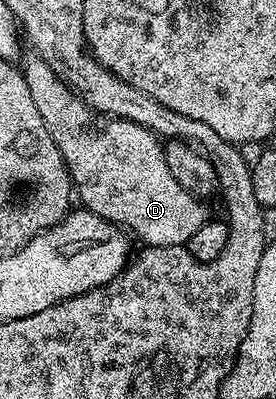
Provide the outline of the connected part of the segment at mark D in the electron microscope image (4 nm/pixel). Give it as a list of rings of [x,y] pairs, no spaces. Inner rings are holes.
[[[27,53],[25,62],[21,72],[26,77],[28,92],[32,92],[40,120],[52,132],[52,140],[56,140],[56,148],[60,148],[66,161],[77,201],[79,198],[85,209],[122,227],[146,246],[185,246],[200,224],[208,221],[202,203],[205,201],[172,176],[166,147],[158,135],[123,118],[110,118],[102,120],[99,126],[90,126],[90,106],[78,98],[41,55]]]

